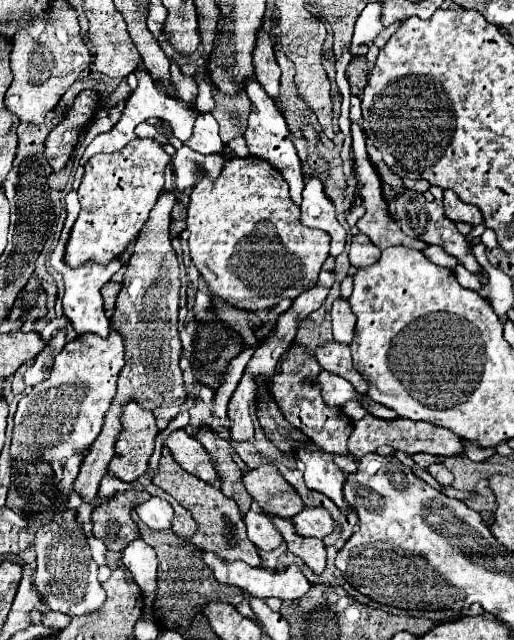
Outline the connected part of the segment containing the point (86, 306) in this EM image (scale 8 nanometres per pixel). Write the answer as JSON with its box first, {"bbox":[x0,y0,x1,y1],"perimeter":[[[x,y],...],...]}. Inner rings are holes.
{"bbox":[49,191,123,337],"perimeter":[[[71,191],[67,195],[67,219],[65,219],[65,227],[61,231],[61,239],[55,247],[55,251],[51,253],[49,257],[49,263],[55,271],[59,271],[63,275],[63,281],[65,281],[65,297],[63,297],[63,315],[67,317],[67,321],[73,325],[73,329],[77,331],[77,335],[85,335],[85,333],[95,333],[95,335],[101,335],[101,337],[107,337],[109,335],[109,319],[105,317],[105,311],[103,311],[103,301],[101,301],[101,293],[99,289],[121,269],[123,261],[121,257],[115,257],[113,261],[109,261],[107,265],[101,265],[101,263],[93,263],[93,261],[87,261],[85,265],[77,267],[77,269],[71,269],[67,263],[65,263],[65,245],[69,241],[69,235],[71,235],[71,227],[73,227],[73,221],[77,219],[77,216],[81,210],[80,202],[78,200],[77,191]]]}

